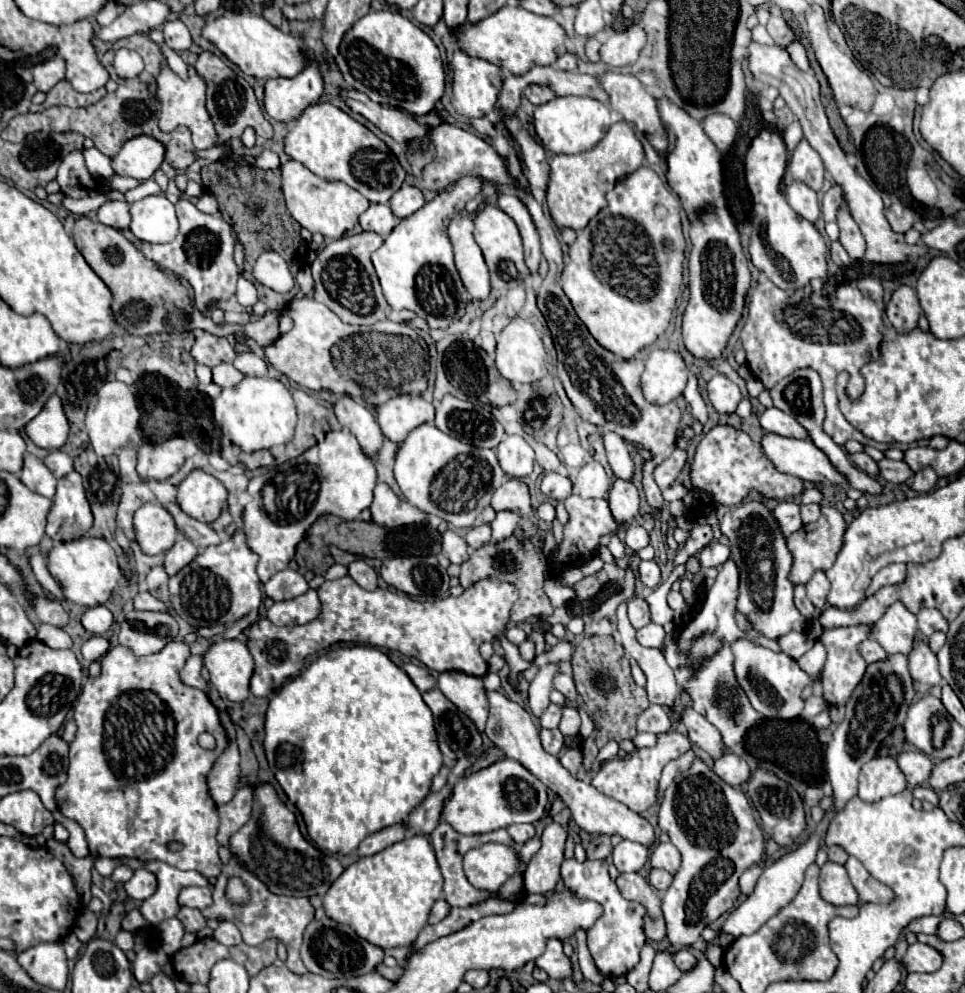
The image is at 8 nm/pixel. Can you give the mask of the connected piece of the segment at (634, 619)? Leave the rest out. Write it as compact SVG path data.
M634 597L628 603L628 619L636 629L640 629L640 627L650 623L650 605L646 603L646 599Z

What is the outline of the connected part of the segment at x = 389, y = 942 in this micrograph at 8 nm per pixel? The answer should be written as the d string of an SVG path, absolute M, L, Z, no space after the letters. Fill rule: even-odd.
M412 835L346 867L330 885L322 903L330 919L350 925L362 939L382 949L410 947L426 925L434 901L442 897L442 883L444 879L428 837Z

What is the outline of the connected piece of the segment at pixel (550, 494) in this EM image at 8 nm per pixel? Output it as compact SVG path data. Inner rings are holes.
M546 473L540 483L540 491L548 501L564 501L572 493L572 483L564 475Z

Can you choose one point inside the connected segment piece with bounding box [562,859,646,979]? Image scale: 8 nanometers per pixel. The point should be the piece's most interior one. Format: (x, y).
(615, 940)

